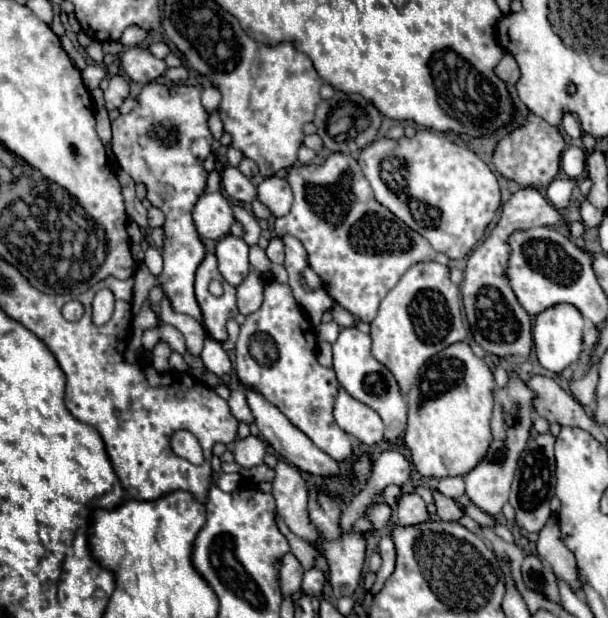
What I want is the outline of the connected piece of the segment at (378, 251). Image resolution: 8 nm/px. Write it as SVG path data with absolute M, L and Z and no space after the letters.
M334 152L324 160L324 164L294 164L288 170L286 180L294 192L294 204L286 216L276 218L276 234L280 236L280 230L288 230L304 244L308 252L308 264L322 278L324 290L362 322L372 322L376 318L382 298L398 284L402 274L412 264L424 260L434 260L440 264L450 262L446 254L432 250L426 238L410 230L374 198L370 182L360 170L360 164L350 154Z

